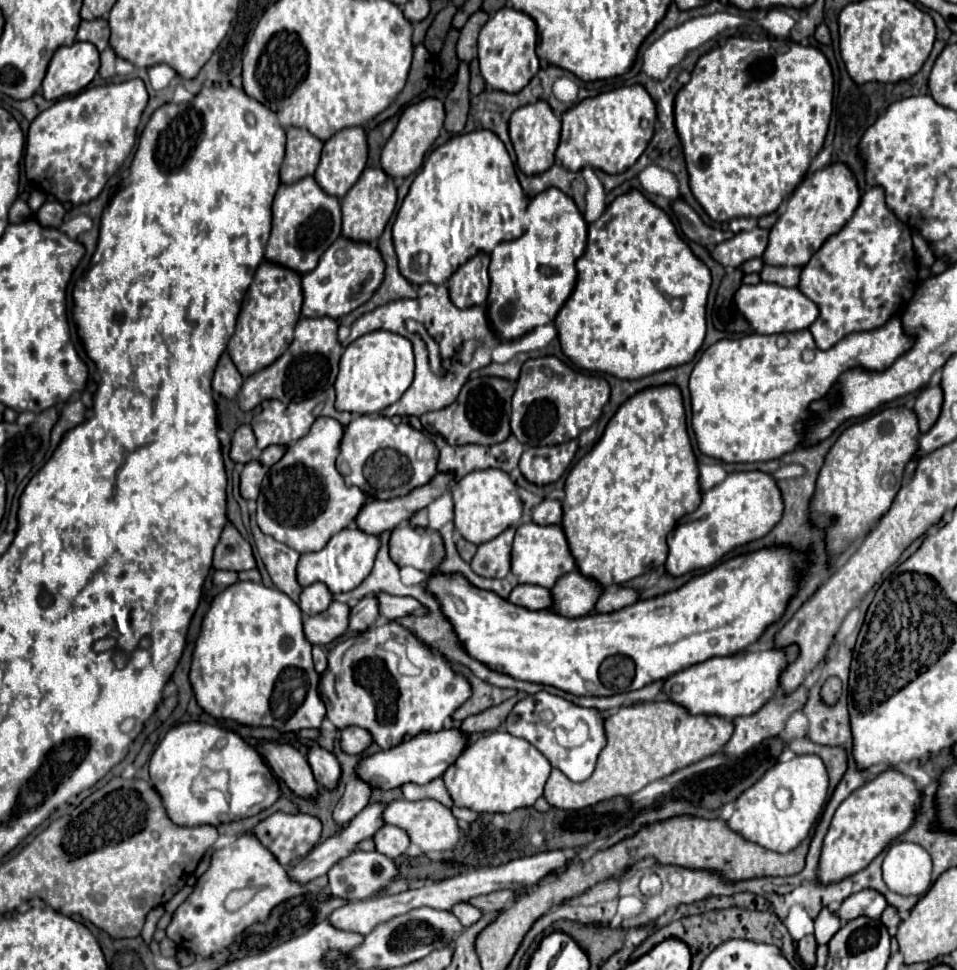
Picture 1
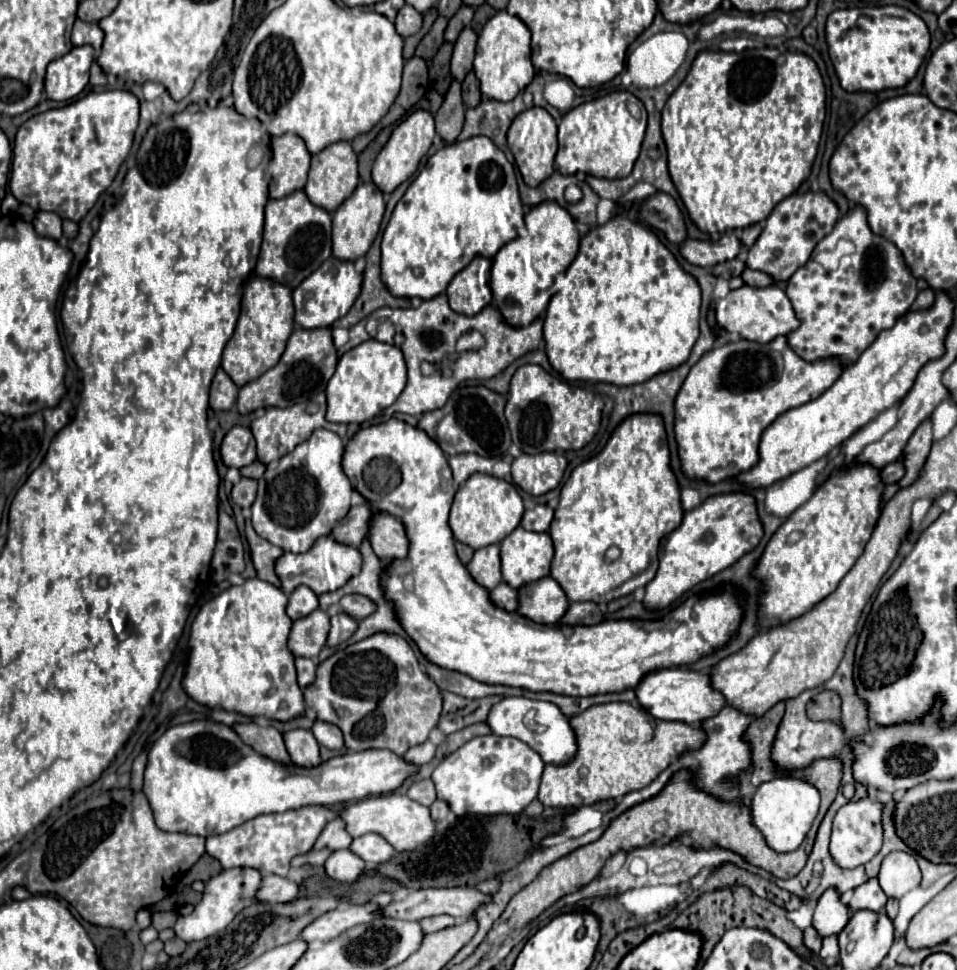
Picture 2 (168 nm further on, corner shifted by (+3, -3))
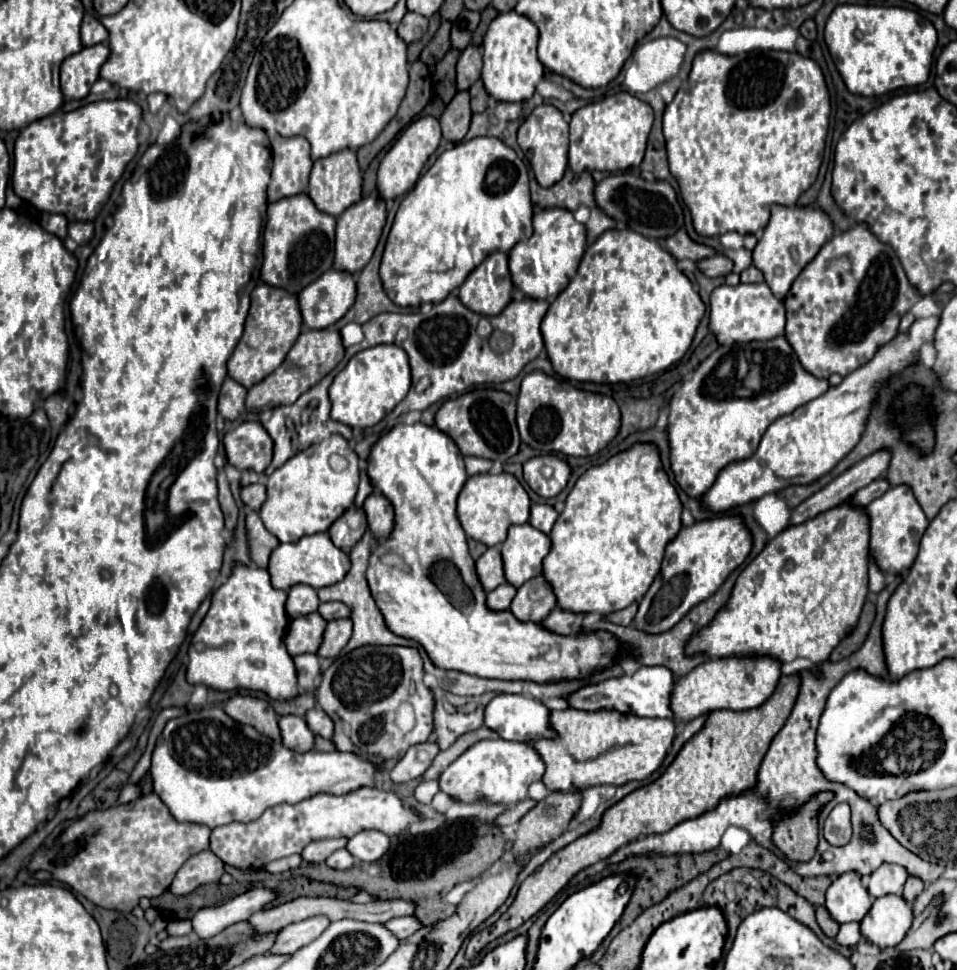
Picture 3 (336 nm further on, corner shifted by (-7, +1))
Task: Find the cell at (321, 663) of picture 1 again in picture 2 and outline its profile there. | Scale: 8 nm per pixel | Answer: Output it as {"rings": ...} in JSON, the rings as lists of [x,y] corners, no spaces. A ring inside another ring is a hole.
{"rings":[[[296,657],[296,673],[298,673],[298,685],[304,689],[314,681],[316,665],[306,657]]]}

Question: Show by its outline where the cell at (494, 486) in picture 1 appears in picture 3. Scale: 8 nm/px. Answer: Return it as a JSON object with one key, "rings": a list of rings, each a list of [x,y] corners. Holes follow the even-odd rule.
{"rings":[[[482,473],[466,481],[464,489],[458,495],[458,517],[468,537],[494,547],[504,543],[508,529],[512,525],[524,525],[530,517],[530,497],[520,481],[510,473]]]}

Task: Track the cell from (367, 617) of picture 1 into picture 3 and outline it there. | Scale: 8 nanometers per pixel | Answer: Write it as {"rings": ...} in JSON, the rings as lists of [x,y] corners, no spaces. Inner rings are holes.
{"rings":[[[352,619],[328,621],[328,627],[324,631],[324,641],[322,641],[322,647],[318,649],[318,655],[338,657],[340,651],[350,641],[350,637],[352,637]]]}

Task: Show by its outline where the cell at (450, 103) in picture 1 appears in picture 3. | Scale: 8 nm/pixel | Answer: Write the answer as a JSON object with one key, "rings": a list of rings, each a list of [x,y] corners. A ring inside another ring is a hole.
{"rings":[[[460,91],[446,105],[446,109],[444,109],[442,117],[440,117],[440,127],[442,127],[444,139],[448,139],[452,143],[460,143],[464,139],[464,135],[468,133],[470,119],[472,119],[470,93],[468,91]]]}

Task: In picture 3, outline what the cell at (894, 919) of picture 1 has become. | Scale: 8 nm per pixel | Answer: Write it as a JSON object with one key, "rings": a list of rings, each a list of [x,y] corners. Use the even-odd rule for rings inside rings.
{"rings":[[[910,877],[910,879],[906,881],[906,885],[904,885],[904,893],[902,893],[904,901],[906,901],[908,905],[912,905],[914,899],[916,899],[916,895],[922,893],[922,889],[924,889],[924,883],[922,883],[918,877]]]}

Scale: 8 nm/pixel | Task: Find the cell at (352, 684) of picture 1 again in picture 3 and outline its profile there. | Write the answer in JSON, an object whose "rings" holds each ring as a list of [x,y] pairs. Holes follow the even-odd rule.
{"rings":[[[364,645],[334,659],[322,673],[316,701],[336,721],[336,735],[332,737],[336,747],[340,751],[358,753],[374,761],[382,771],[390,771],[404,757],[408,747],[428,741],[434,731],[432,715],[436,699],[422,677],[424,665],[416,647]],[[402,703],[412,703],[416,711],[416,725],[408,733],[402,733],[394,723]]]}

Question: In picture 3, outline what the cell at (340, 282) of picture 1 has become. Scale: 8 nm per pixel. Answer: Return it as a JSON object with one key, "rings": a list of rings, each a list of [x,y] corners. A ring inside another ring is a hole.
{"rings":[[[328,269],[300,295],[304,325],[310,329],[326,329],[340,321],[356,301],[354,275],[340,269]]]}

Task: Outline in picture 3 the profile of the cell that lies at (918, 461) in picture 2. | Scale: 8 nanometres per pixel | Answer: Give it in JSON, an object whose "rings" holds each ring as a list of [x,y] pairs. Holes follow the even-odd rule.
{"rings":[[[896,485],[878,497],[868,507],[870,515],[870,553],[876,557],[876,563],[882,571],[902,573],[904,567],[910,567],[918,553],[918,543],[928,529],[928,519],[920,509],[912,489],[908,485]]]}

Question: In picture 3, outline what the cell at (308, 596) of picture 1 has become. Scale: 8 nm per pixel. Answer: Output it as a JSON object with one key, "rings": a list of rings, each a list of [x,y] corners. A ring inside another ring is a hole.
{"rings":[[[294,585],[288,591],[288,601],[286,601],[286,613],[290,619],[314,613],[320,605],[318,591],[310,585]]]}

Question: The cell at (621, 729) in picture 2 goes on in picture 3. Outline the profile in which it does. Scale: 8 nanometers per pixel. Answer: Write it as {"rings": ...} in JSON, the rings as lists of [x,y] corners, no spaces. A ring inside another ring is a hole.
{"rings":[[[566,709],[566,711],[552,711],[552,727],[560,733],[560,741],[536,741],[532,743],[534,749],[546,763],[544,785],[548,791],[584,791],[598,785],[626,785],[628,781],[642,781],[648,779],[656,769],[662,767],[668,749],[676,739],[676,721],[674,719],[646,719],[636,717],[630,713],[620,713],[614,709],[598,709],[598,711],[580,711],[580,709]]]}

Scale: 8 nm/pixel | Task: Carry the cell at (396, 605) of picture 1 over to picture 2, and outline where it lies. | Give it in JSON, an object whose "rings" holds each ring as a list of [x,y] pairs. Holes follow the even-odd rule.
{"rings":[[[346,595],[346,597],[340,599],[340,607],[352,619],[362,621],[364,617],[368,617],[368,615],[374,613],[374,607],[376,605],[368,597],[362,597],[362,595]]]}

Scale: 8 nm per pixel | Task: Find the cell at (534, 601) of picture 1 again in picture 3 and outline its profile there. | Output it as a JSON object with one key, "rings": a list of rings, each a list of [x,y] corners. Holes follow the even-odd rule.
{"rings":[[[504,583],[500,587],[496,587],[494,591],[488,593],[488,607],[490,609],[496,609],[496,611],[502,611],[502,609],[510,609],[510,603],[516,595],[516,587],[510,585],[510,583]]]}

